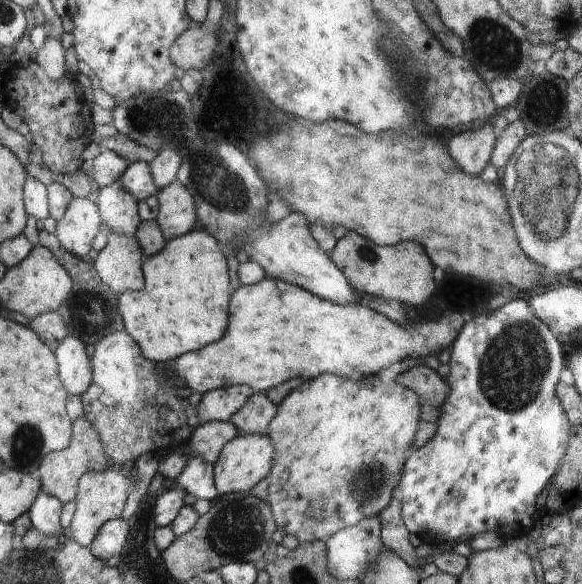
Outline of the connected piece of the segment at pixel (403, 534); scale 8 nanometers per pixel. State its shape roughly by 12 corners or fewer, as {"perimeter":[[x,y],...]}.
{"perimeter":[[400,498],[381,512],[382,543],[421,568],[402,519]]}

